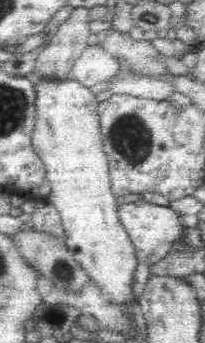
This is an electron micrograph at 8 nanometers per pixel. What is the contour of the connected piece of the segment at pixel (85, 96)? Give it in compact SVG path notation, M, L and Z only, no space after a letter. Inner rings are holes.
M27 76L30 82L35 86L36 95L36 120L34 126L33 136L31 138L31 147L33 152L42 160L44 164L44 169L46 172L46 179L49 181L49 196L47 196L48 202L55 206L60 216L60 221L63 229L62 241L67 247L67 250L72 254L75 262L86 272L90 282L96 285L102 297L109 303L114 304L120 308L120 314L124 318L128 318L130 322L134 322L133 318L133 304L137 303L138 298L135 297L135 289L133 289L133 284L135 284L135 272L137 272L137 253L135 252L135 247L119 219L119 204L117 202L116 195L112 192L110 185L110 174L108 158L105 154L104 148L102 146L102 135L100 134L100 125L98 120L98 102L95 100L96 96L91 93L91 90L79 85L75 82L73 78L67 80L54 80L53 83L45 83L45 80L37 80L37 77Z

